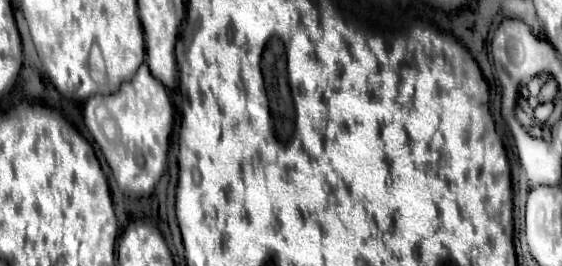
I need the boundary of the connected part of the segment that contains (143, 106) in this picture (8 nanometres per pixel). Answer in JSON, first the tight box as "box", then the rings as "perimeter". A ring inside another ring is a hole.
{"box":[84,63,172,197],"perimeter":[[[144,63],[142,69],[138,69],[138,73],[134,75],[134,79],[122,83],[120,91],[110,93],[110,95],[90,97],[84,105],[84,123],[86,123],[88,131],[94,135],[94,141],[102,147],[102,153],[104,153],[120,189],[124,193],[130,193],[130,195],[136,195],[136,197],[150,195],[154,185],[158,183],[158,179],[164,173],[166,153],[168,153],[168,137],[170,137],[170,131],[172,131],[172,103],[168,99],[168,91],[152,75],[150,67]],[[106,119],[112,119],[116,123],[116,139],[108,139],[108,135],[104,133],[104,121]]]}

